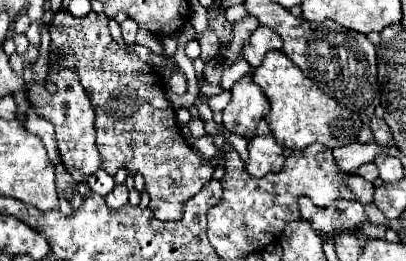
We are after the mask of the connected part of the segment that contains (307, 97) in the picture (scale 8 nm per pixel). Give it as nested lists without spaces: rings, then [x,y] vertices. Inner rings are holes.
[[[271,50],[263,58],[261,66],[253,70],[253,82],[263,90],[271,104],[271,112],[265,116],[265,120],[281,146],[303,150],[309,144],[319,142],[327,148],[337,148],[357,140],[357,130],[361,128],[359,114],[341,108],[333,98],[323,94],[323,90],[305,78],[305,74],[281,50]]]

